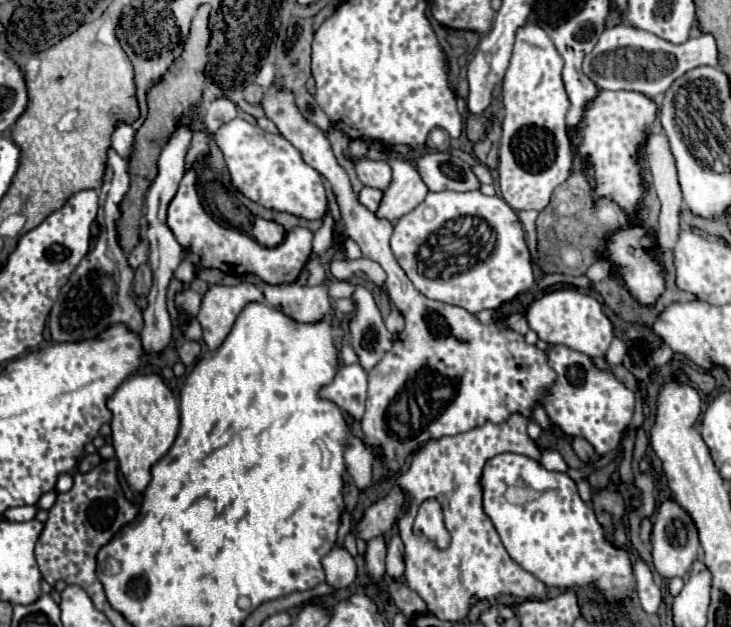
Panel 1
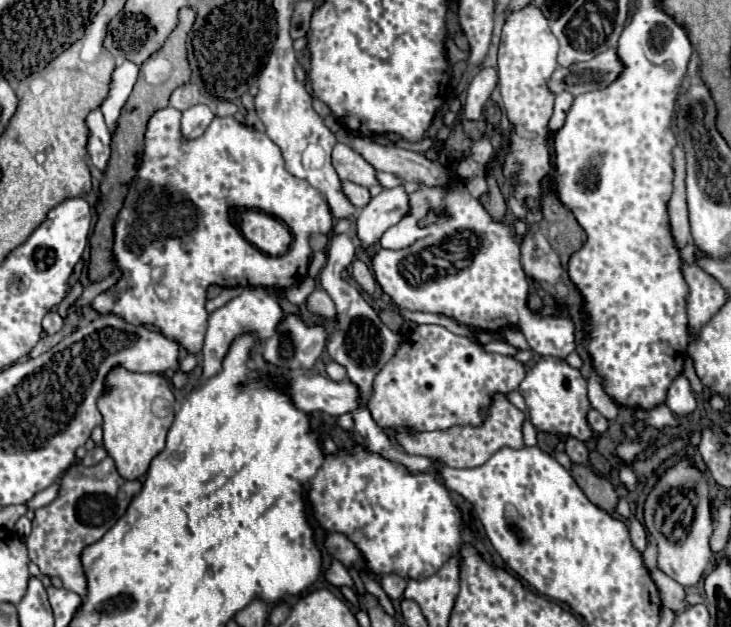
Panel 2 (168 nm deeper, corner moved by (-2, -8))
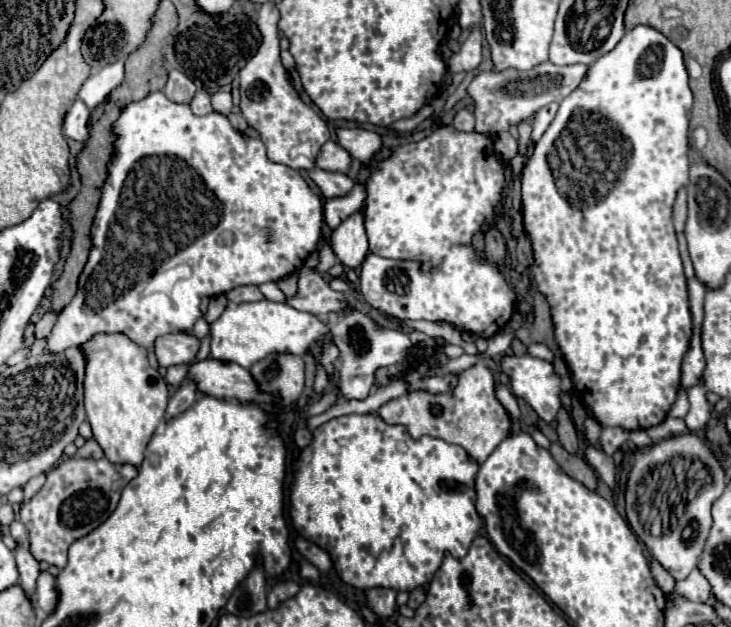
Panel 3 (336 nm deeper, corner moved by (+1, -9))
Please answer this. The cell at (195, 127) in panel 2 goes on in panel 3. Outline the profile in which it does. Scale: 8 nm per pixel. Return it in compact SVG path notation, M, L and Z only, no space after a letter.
M200 91L194 95L194 99L190 101L190 109L194 115L208 115L212 111L212 105L210 105L210 95Z

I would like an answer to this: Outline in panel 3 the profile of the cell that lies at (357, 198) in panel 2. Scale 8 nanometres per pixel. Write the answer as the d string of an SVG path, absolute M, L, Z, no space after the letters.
M314 169L314 171L310 171L310 177L320 187L322 195L326 199L344 197L354 187L354 181L348 175L344 175L344 173L326 173L324 169Z

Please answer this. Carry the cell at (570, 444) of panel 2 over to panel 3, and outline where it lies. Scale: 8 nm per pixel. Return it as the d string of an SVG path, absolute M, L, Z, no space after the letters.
M560 409L556 423L558 423L556 431L558 431L560 445L568 453L576 453L578 447L580 447L580 437L578 437L578 431L576 431L576 427L574 427L574 423L572 423L572 419L570 419L570 415L568 415L566 409Z

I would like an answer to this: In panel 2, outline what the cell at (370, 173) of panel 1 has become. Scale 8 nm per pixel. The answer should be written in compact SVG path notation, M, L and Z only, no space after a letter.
M335 144L333 152L331 152L331 158L333 158L335 172L341 180L349 180L349 182L361 184L365 188L377 184L373 166L367 164L351 146Z

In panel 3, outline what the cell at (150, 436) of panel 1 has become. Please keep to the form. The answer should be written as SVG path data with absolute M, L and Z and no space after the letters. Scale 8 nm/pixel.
M96 333L90 341L82 345L82 349L86 349L86 357L90 357L90 361L86 363L84 403L86 403L86 415L88 415L88 423L92 425L94 439L104 449L104 455L108 461L140 467L144 459L146 443L150 441L152 433L156 431L158 423L162 421L166 413L166 405L168 405L166 379L156 369L150 367L146 353L122 333L108 333L108 335Z

